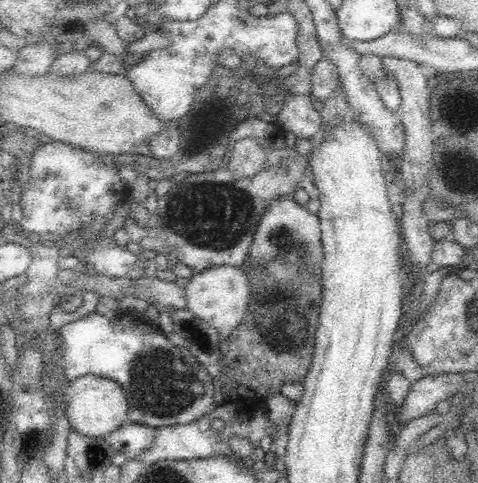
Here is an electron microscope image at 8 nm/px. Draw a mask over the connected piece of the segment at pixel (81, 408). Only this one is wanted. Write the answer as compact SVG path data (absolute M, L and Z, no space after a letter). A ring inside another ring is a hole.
M86 376L67 381L62 395L69 426L78 434L94 438L108 437L128 422L129 406L125 391L109 378Z

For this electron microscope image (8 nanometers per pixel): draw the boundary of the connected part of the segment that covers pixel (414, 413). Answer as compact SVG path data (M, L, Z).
M429 374L413 382L403 403L399 405L400 423L431 414L440 400L448 399L458 392L462 382L462 374L438 374L436 376Z

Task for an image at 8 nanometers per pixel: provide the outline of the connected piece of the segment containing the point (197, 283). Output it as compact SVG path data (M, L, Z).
M232 266L213 267L194 273L186 284L186 309L195 318L214 327L221 339L228 338L234 333L248 310L250 284L248 284L248 276L242 270L244 268Z

